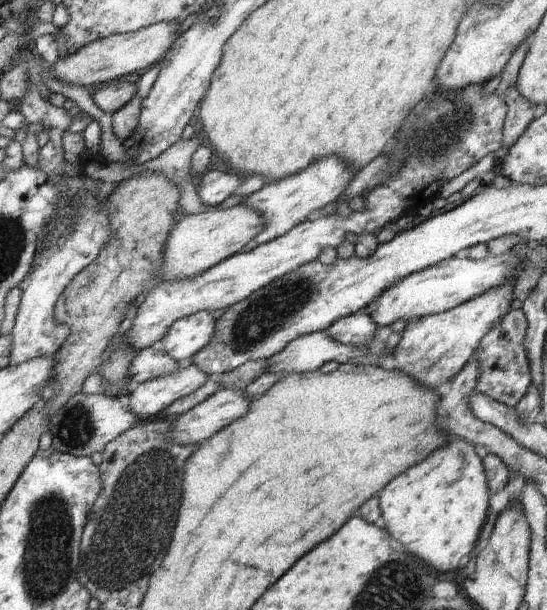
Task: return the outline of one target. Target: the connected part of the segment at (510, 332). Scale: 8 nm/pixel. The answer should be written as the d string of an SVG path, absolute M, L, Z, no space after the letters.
M511 309L503 316L498 326L491 328L479 341L472 359L479 364L475 388L480 394L496 402L515 407L531 385L529 364L523 347L527 320L522 309Z

